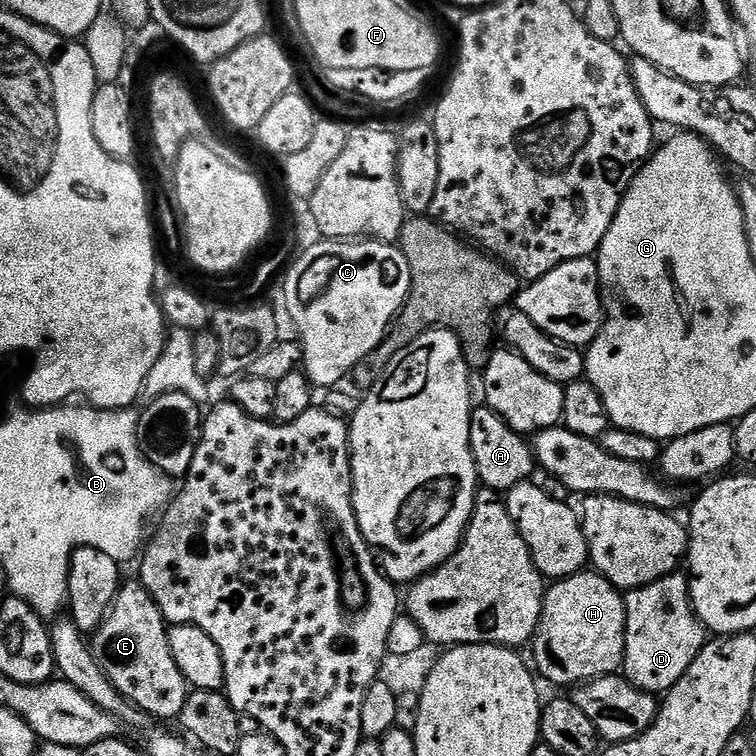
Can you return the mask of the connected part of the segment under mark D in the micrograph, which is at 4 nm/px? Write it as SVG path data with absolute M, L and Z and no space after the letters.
M683 571L671 572L658 582L633 588L624 596L626 646L623 675L636 688L653 694L667 694L690 670L704 648L706 629L692 608L692 585Z

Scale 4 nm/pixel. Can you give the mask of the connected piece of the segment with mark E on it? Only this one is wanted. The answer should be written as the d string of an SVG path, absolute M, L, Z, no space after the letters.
M139 582L121 583L120 592L115 602L108 609L108 614L99 628L90 636L90 647L98 666L106 670L106 678L114 682L116 689L122 693L131 704L147 712L149 717L160 720L175 721L179 717L182 706L186 706L186 698L190 691L188 680L178 670L178 662L174 662L174 654L170 650L168 641L169 625L164 619L162 610L154 602L154 598L146 591L144 585Z

